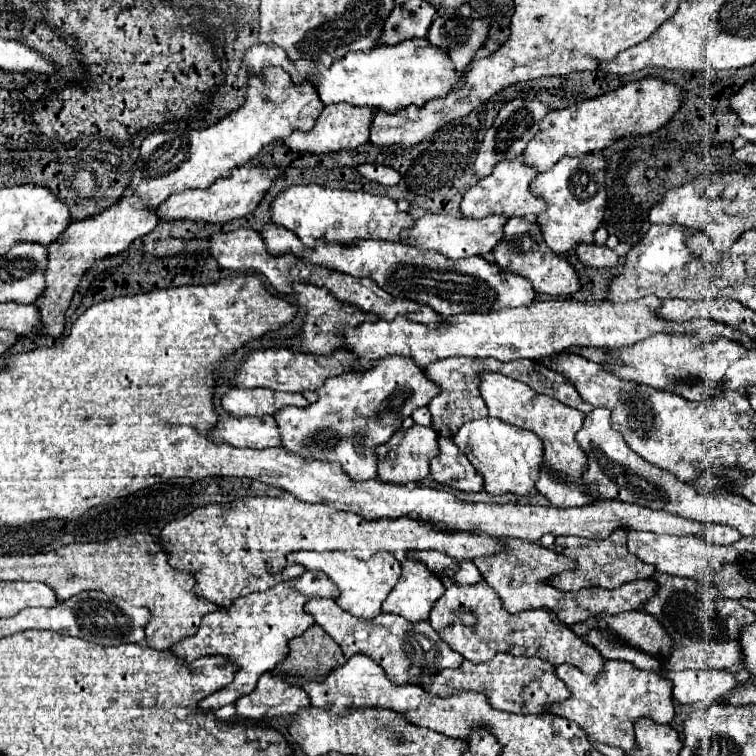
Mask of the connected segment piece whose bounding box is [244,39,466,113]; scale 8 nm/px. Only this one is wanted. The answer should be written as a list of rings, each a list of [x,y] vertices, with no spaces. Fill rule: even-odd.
[[[408,39],[400,45],[380,45],[370,51],[354,51],[348,53],[344,59],[332,63],[330,67],[324,67],[314,61],[290,61],[286,53],[276,45],[254,45],[244,55],[244,65],[252,75],[260,75],[264,65],[278,65],[286,73],[290,73],[294,83],[300,81],[312,81],[318,89],[318,95],[324,105],[330,103],[348,103],[354,107],[372,107],[372,109],[384,109],[388,113],[394,113],[398,109],[404,109],[408,105],[426,105],[428,101],[446,97],[456,85],[464,83],[466,73],[460,73],[454,69],[452,59],[442,49],[434,49],[432,43],[426,39]]]

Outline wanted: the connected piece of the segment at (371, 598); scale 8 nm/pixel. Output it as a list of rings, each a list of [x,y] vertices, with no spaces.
[[[302,551],[302,553],[292,553],[290,563],[300,563],[306,569],[324,571],[340,589],[340,597],[336,599],[336,603],[348,613],[364,619],[374,619],[382,613],[382,601],[388,597],[388,593],[392,591],[394,583],[400,577],[400,563],[394,559],[392,553],[386,551],[374,555],[368,561],[360,561],[348,551],[324,551],[324,553]]]

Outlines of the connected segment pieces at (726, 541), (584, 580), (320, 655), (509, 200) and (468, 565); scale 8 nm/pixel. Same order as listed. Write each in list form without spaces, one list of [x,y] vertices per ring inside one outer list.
[[[716,523],[716,525],[710,525],[706,539],[708,539],[708,543],[712,543],[712,545],[714,545],[714,543],[716,543],[716,545],[730,545],[730,543],[734,543],[736,539],[740,539],[740,533],[738,533],[734,527]]]
[[[618,531],[604,541],[582,539],[582,537],[558,537],[556,551],[562,555],[568,555],[570,559],[576,561],[576,569],[550,579],[550,583],[562,591],[578,591],[578,589],[586,589],[586,587],[616,589],[624,583],[630,583],[636,579],[648,579],[656,573],[656,569],[652,565],[646,565],[644,561],[640,561],[636,555],[632,555],[626,549],[626,531]]]
[[[312,625],[300,637],[290,641],[290,653],[286,661],[276,667],[276,673],[324,677],[324,673],[344,665],[344,661],[346,657],[340,645],[336,645],[336,641],[332,641],[332,637],[328,637],[318,625]]]
[[[520,159],[498,161],[496,167],[494,167],[494,171],[488,177],[480,179],[476,185],[472,185],[464,193],[460,211],[466,217],[474,217],[474,219],[488,217],[488,215],[508,215],[508,217],[540,215],[546,209],[546,205],[544,205],[544,201],[540,201],[540,197],[536,197],[530,191],[530,183],[534,181],[536,173],[538,173],[536,167],[530,167],[524,161],[520,161]]]
[[[458,561],[458,567],[460,567],[460,575],[452,573],[452,571],[448,571],[446,575],[450,575],[460,585],[476,585],[476,583],[480,583],[482,575],[480,575],[478,567],[472,561]]]

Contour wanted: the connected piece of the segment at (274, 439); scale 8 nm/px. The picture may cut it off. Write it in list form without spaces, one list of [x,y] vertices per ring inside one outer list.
[[[272,415],[262,417],[224,417],[210,433],[214,441],[224,441],[234,447],[280,447],[280,431]]]

